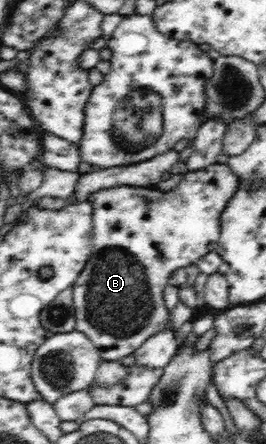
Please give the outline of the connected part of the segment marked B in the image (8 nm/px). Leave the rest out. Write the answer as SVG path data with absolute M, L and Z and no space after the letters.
M213 163L209 166L205 166L203 170L195 170L193 172L187 172L181 182L174 187L171 191L161 191L154 187L143 186L116 186L110 189L101 189L91 193L88 196L88 201L92 203L92 227L93 227L93 251L85 264L85 268L81 270L81 274L73 284L73 306L75 306L75 330L81 331L86 334L91 342L96 346L99 351L100 358L105 361L120 361L121 358L134 354L134 352L156 332L164 329L165 325L169 324L169 309L165 306L163 291L168 285L170 274L177 270L177 268L183 268L190 264L196 264L201 257L205 254L215 252L218 248L219 234L221 234L221 214L227 206L227 202L233 198L235 190L239 180L236 178L236 174L229 168L229 165L223 163Z

